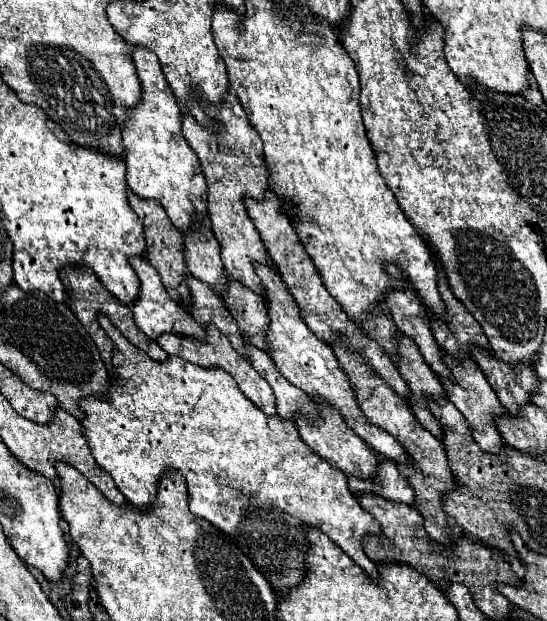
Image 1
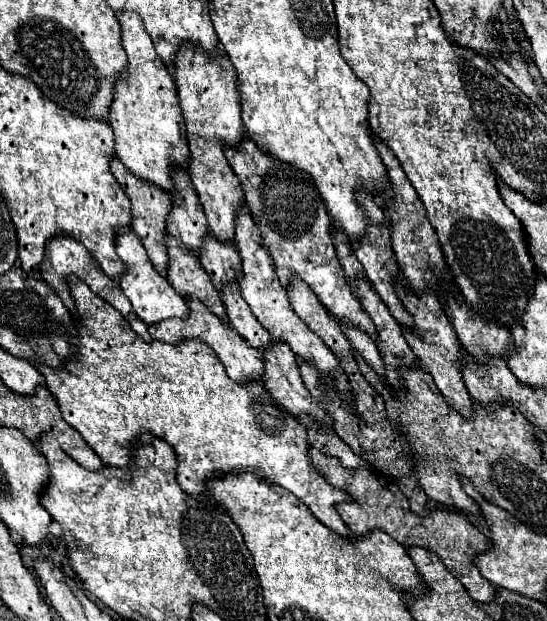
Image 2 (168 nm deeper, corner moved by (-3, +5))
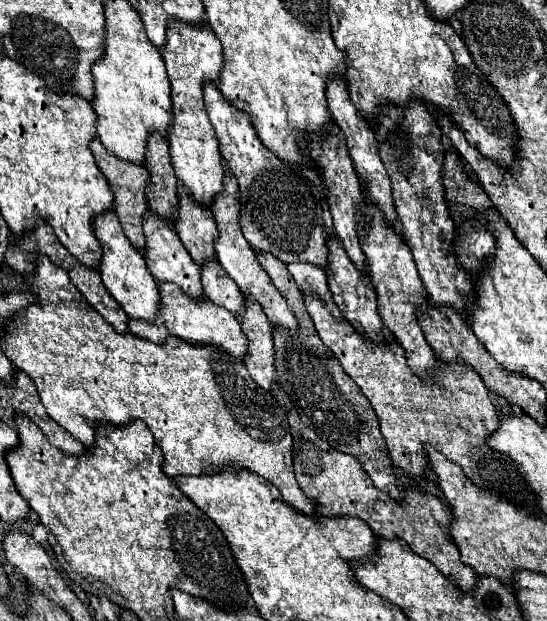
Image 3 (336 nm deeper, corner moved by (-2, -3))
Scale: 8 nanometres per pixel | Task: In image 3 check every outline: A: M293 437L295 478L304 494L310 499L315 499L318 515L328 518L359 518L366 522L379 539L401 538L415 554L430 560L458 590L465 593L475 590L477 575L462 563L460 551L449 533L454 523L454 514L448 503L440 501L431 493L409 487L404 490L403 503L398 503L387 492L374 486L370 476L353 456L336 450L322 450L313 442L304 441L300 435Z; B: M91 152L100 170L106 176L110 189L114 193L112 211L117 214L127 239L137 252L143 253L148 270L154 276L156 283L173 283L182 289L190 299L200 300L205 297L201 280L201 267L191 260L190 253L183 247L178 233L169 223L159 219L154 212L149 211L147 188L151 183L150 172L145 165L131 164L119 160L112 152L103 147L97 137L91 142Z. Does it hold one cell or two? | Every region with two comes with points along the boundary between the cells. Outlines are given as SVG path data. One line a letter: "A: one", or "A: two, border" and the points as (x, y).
A: one
B: two, border (149, 211), (144, 215), (142, 223), (143, 236), (145, 238), (144, 253)

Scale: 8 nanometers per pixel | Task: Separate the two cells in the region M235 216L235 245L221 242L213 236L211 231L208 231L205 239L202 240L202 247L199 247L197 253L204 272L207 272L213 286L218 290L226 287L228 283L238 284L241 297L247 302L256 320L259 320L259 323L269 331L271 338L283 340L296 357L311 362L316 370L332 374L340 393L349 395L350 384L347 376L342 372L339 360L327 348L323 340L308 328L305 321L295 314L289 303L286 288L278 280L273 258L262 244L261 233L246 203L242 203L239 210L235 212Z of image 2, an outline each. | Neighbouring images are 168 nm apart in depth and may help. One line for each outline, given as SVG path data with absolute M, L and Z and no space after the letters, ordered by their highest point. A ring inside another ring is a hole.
M242 203L239 210L235 212L235 245L241 258L241 268L238 273L238 281L241 297L247 302L251 312L253 312L256 320L269 331L272 339L283 340L288 344L293 353L299 359L307 360L315 365L316 370L320 372L332 374L334 383L340 393L349 395L350 384L347 376L342 372L339 360L326 344L308 328L305 321L301 320L293 310L289 300L287 299L286 288L281 285L276 275L273 258L262 244L261 233L257 223L251 217L250 209L246 203Z
M208 231L197 253L204 272L207 272L216 289L221 290L228 283L238 281L241 258L236 245L221 242Z

